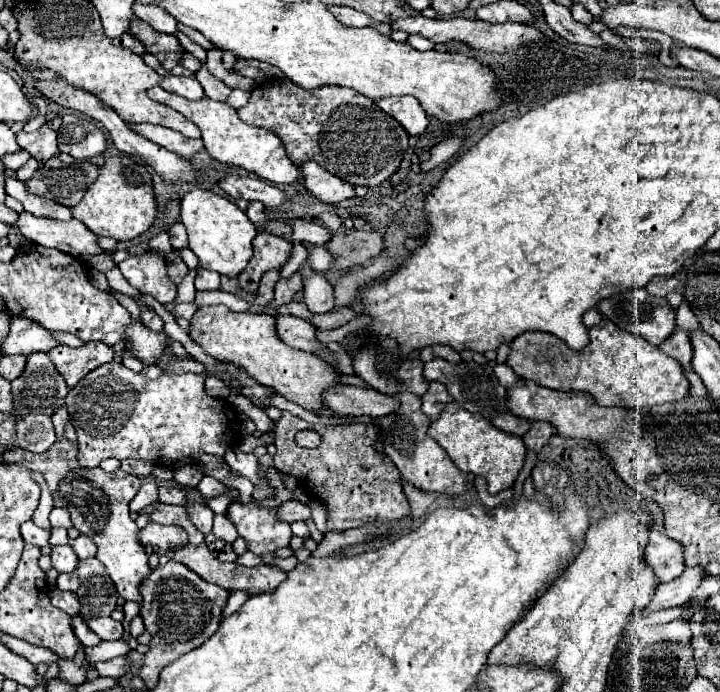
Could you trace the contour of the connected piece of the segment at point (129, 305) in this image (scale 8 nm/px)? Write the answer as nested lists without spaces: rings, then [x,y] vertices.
[[[112,289],[110,290],[110,293],[120,302],[120,304],[122,304],[122,306],[124,306],[128,310],[128,312],[130,312],[131,318],[133,320],[136,320],[140,323],[142,322],[141,310],[134,299]]]

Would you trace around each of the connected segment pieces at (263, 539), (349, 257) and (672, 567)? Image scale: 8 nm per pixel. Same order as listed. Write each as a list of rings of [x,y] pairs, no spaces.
[[[254,502],[246,506],[230,504],[226,514],[234,522],[238,534],[248,542],[248,550],[258,556],[286,548],[292,538],[290,524],[276,518],[276,508],[266,510],[256,506]]]
[[[350,230],[338,232],[326,244],[330,252],[336,254],[336,262],[330,270],[344,270],[352,266],[362,266],[370,258],[384,250],[384,238],[374,230]]]
[[[658,530],[650,532],[650,540],[644,548],[644,558],[646,564],[654,568],[660,582],[670,582],[686,570],[682,560],[682,544],[670,540],[666,534]]]

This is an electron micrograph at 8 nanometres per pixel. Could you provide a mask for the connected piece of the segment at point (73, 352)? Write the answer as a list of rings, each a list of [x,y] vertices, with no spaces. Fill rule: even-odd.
[[[88,342],[80,348],[56,346],[48,352],[48,356],[56,364],[56,370],[64,376],[68,388],[74,388],[90,370],[118,358],[118,354],[114,354],[114,350],[102,342]]]

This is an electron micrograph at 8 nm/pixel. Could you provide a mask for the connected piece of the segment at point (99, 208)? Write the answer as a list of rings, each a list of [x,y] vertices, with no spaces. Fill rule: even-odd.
[[[112,156],[100,168],[96,182],[86,190],[84,198],[72,206],[72,216],[78,218],[96,236],[110,236],[118,242],[134,240],[146,232],[156,216],[156,200],[152,194],[152,178],[144,164],[130,156]]]

